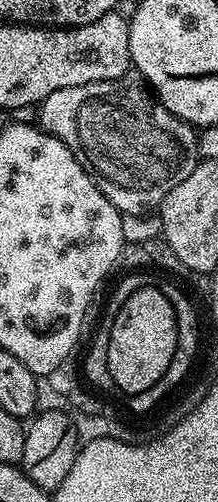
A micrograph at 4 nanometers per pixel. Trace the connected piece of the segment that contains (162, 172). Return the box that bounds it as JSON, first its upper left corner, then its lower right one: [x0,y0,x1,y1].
[36,70,200,217]

